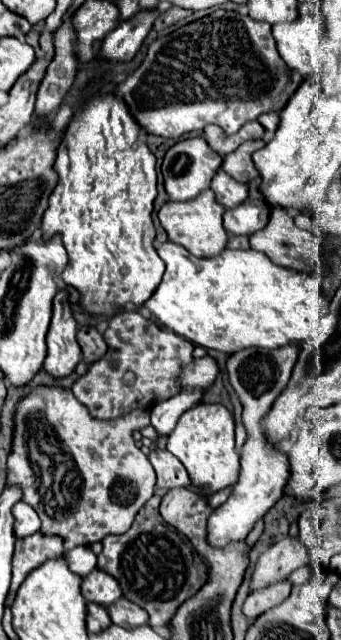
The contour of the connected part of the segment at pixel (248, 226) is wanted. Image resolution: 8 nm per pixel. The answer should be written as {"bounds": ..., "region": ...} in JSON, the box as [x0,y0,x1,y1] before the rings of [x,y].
{"bounds":[222,178,270,236],"region":[[[254,178],[252,182],[248,182],[246,202],[224,212],[222,220],[224,220],[224,228],[228,234],[250,236],[266,226],[270,218],[270,208],[266,206],[258,186],[260,186],[260,178]]]}

